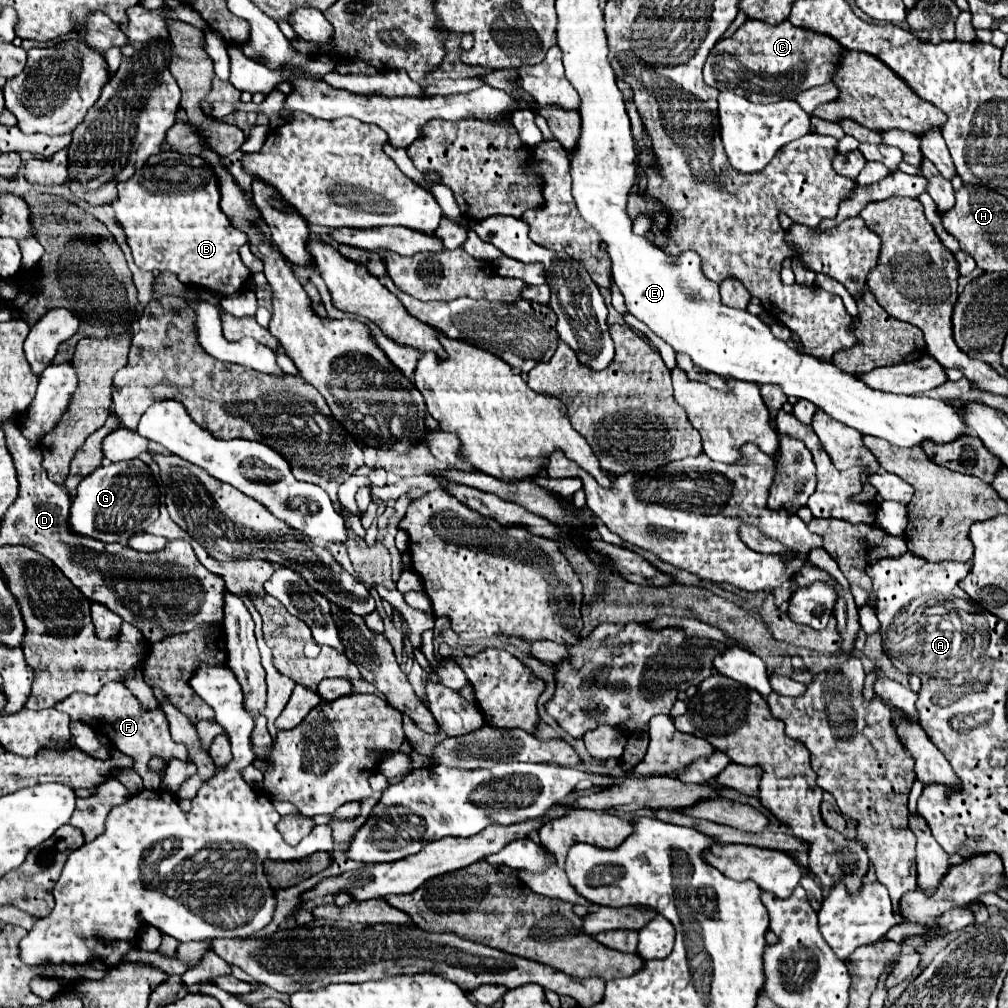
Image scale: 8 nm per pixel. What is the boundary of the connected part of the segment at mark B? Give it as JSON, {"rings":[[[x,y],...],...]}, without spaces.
{"rings":[[[166,151],[154,155],[128,181],[118,183],[118,197],[112,207],[140,269],[172,271],[182,283],[232,295],[250,277],[238,255],[246,235],[232,227],[218,201],[218,181],[210,165],[200,157],[188,159],[186,155]]]}

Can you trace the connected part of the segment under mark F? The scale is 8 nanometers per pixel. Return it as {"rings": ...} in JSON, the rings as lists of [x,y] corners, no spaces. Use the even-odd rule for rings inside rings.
{"rings":[[[108,683],[106,687],[102,687],[98,691],[98,695],[86,695],[86,693],[68,695],[66,699],[62,699],[56,705],[56,709],[66,713],[66,715],[70,715],[70,719],[74,719],[74,721],[82,721],[82,723],[90,725],[94,731],[104,733],[114,747],[118,747],[122,753],[130,755],[134,759],[134,769],[142,777],[146,789],[154,791],[162,783],[162,775],[160,773],[148,771],[148,761],[154,755],[162,757],[166,763],[172,757],[188,759],[186,747],[174,743],[170,739],[170,729],[168,729],[168,723],[166,723],[166,717],[164,717],[162,709],[158,707],[154,711],[144,711],[140,707],[138,699],[130,691],[126,691],[126,687],[122,687],[122,683]]]}

